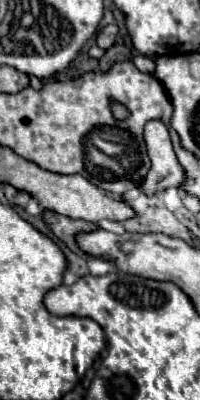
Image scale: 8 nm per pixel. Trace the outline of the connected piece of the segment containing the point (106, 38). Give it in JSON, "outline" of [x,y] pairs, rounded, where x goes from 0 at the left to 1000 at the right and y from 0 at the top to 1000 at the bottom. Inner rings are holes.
{"outline":[[[580,60],[520,65],[520,70],[490,80],[490,90],[480,90],[480,110],[490,110],[490,120],[540,125],[540,120],[570,110],[580,85],[590,85],[590,65],[580,65]]]}

